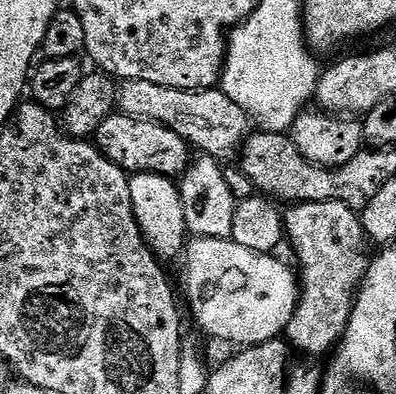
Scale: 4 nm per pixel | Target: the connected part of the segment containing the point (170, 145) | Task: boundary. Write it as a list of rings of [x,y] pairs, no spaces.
[[[115,113],[106,118],[92,139],[98,150],[108,157],[108,161],[127,173],[181,177],[192,162],[192,148],[184,141],[184,137],[152,120]]]

